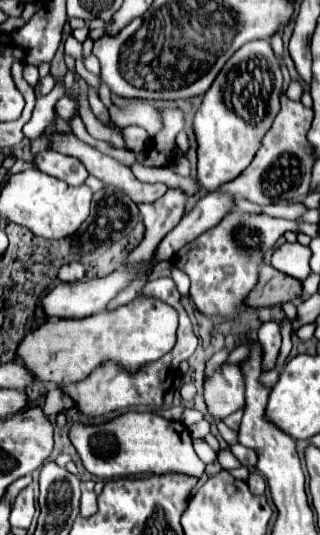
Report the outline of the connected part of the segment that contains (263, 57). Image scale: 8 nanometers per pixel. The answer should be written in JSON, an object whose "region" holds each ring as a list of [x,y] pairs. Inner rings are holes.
{"region":[[[251,41],[243,45],[219,71],[213,85],[203,95],[203,103],[193,119],[193,131],[197,139],[197,179],[205,191],[215,191],[219,185],[235,179],[253,161],[257,149],[261,147],[261,137],[265,137],[279,113],[281,89],[283,75],[269,41]]]}

